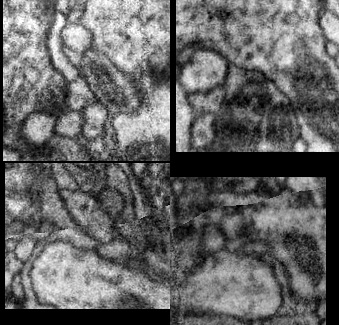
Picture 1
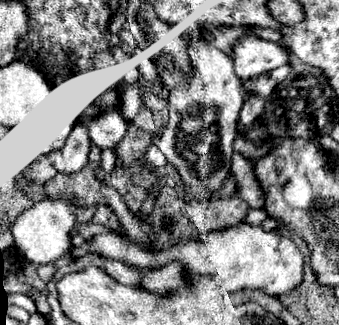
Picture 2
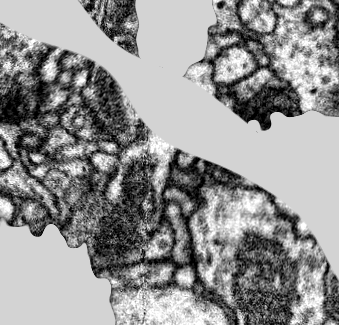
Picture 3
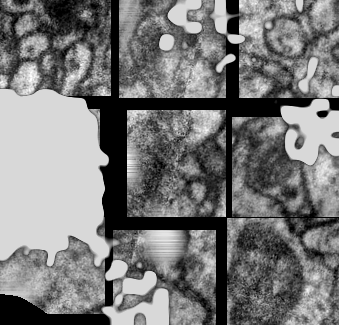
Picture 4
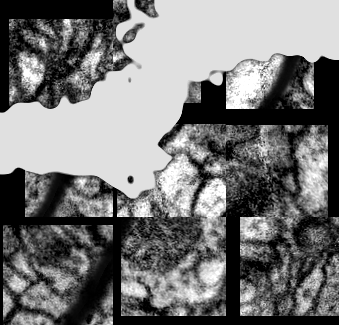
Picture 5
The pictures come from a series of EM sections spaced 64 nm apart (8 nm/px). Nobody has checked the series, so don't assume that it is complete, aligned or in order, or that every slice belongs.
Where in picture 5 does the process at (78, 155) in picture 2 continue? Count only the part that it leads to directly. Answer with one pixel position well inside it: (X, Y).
(252, 224)

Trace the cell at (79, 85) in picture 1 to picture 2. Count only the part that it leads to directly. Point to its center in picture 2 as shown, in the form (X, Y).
(130, 103)

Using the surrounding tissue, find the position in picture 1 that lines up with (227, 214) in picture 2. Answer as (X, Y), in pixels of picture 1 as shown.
(197, 249)

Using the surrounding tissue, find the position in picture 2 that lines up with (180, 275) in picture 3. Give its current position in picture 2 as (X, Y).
(243, 216)

